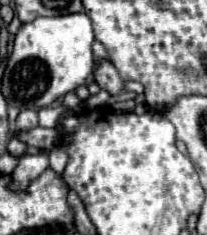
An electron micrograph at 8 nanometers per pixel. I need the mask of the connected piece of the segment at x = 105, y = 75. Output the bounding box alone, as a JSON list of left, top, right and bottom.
[93,59,123,95]

